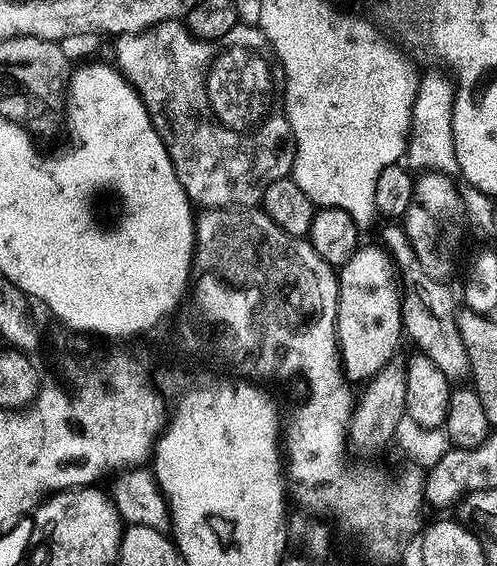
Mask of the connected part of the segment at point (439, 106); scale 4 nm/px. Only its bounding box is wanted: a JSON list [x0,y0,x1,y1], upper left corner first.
[406,69,455,171]

